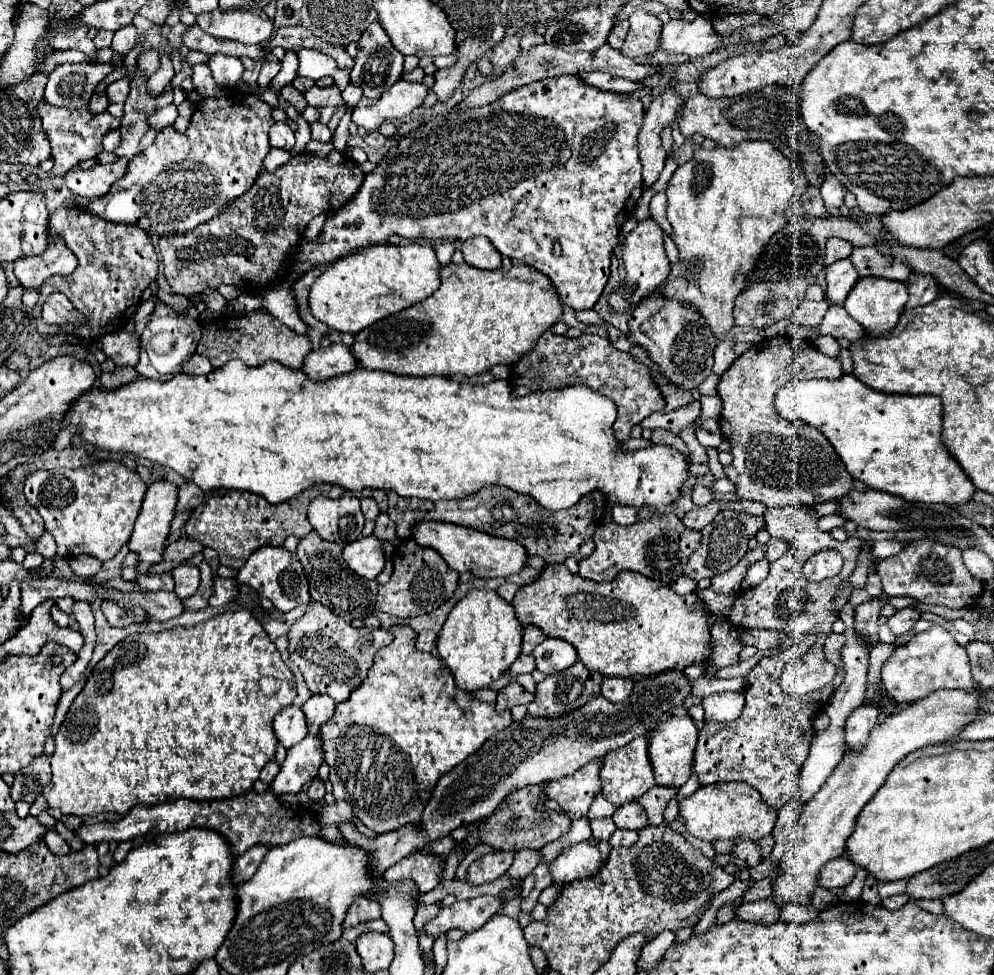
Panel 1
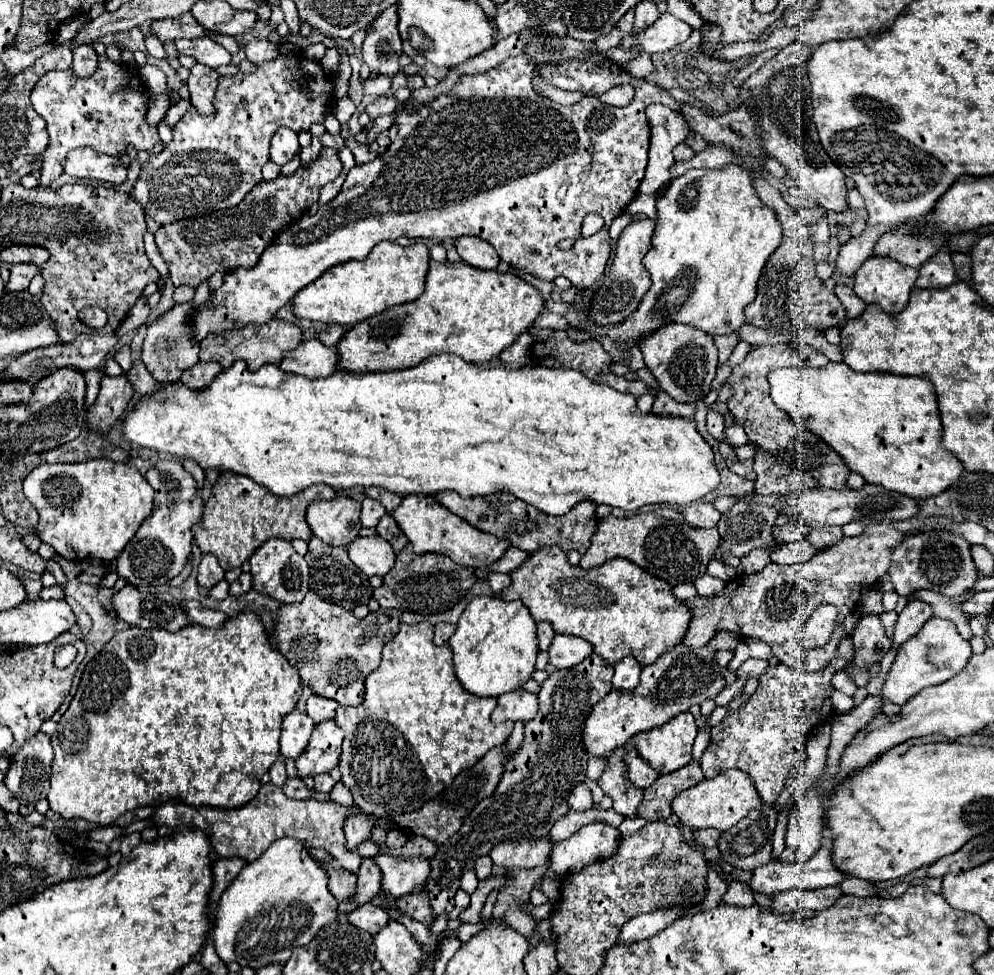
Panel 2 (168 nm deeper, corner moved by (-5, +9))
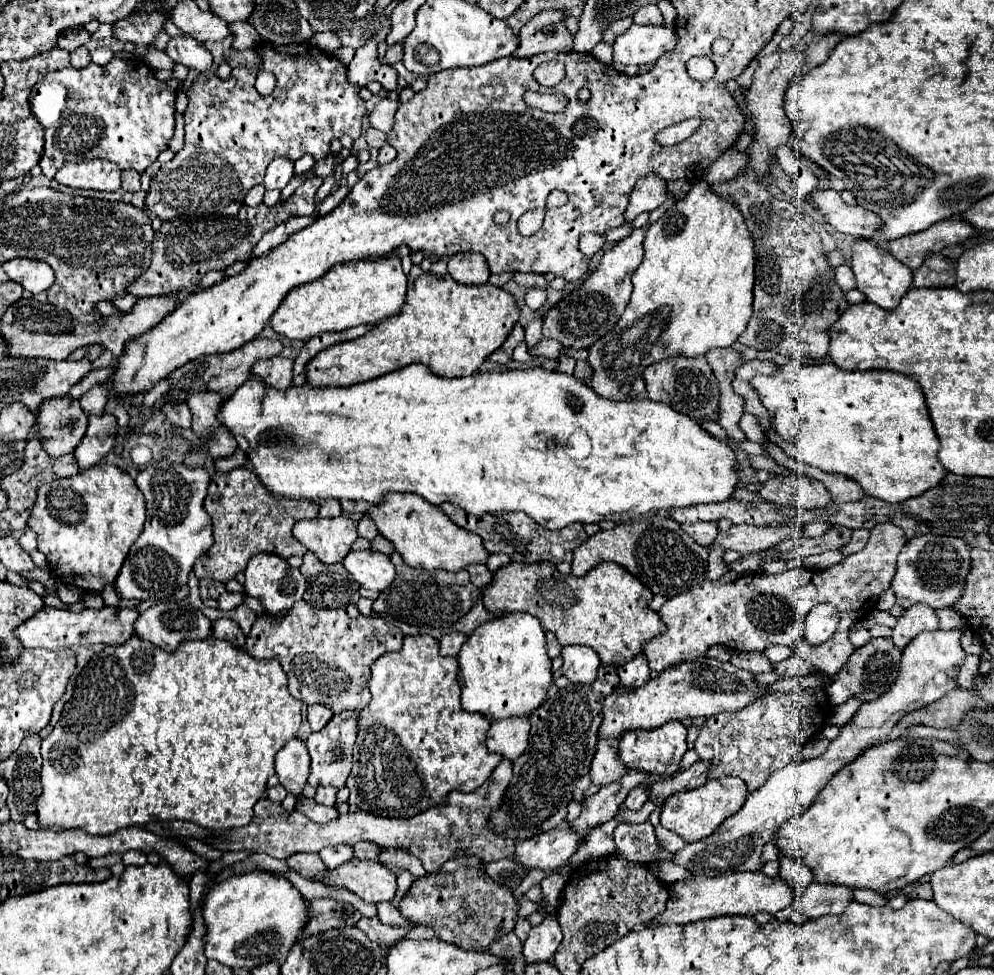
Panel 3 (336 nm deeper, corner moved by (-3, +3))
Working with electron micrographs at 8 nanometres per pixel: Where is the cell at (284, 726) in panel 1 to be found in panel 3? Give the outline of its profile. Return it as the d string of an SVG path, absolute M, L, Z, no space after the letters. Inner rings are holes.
M297 738L289 740L285 748L281 748L275 756L275 770L279 776L279 784L297 798L295 806L299 806L305 798L303 786L309 778L309 752L305 742Z

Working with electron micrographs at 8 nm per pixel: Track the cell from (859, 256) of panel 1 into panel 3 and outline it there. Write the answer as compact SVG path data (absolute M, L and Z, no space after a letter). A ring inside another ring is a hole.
M947 218L929 226L929 230L889 242L889 252L911 270L917 270L927 252L941 252L949 244L959 244L967 240L973 232L975 228L969 222L961 218Z

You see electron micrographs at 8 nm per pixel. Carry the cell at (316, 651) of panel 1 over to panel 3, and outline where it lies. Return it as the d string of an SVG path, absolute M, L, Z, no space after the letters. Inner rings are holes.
M305 600L297 602L285 618L259 616L247 636L249 656L279 658L289 676L289 692L303 704L323 704L329 710L361 710L369 704L369 666L385 652L399 652L403 632L387 624L381 616L349 618L345 610L317 610Z

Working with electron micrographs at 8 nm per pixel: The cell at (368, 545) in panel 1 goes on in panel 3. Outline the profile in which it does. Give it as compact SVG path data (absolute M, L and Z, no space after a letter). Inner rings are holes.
M373 550L349 552L343 560L343 566L359 582L361 588L375 592L385 590L395 578L395 566L391 558Z

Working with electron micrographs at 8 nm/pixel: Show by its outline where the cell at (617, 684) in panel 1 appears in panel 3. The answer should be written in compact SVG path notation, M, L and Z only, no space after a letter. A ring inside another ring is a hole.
M637 656L637 658L631 658L625 666L617 668L619 672L619 678L621 678L621 684L627 686L627 688L639 688L645 684L645 680L649 678L649 666L645 662L645 656Z

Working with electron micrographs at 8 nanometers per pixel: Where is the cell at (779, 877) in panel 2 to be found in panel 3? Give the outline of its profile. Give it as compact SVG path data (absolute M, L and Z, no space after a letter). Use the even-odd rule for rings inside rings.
M761 870L757 872L733 872L723 876L697 876L683 882L675 882L669 888L671 898L667 910L655 920L655 924L691 924L717 916L755 916L757 912L779 912L793 900L791 888L781 878L769 878Z

